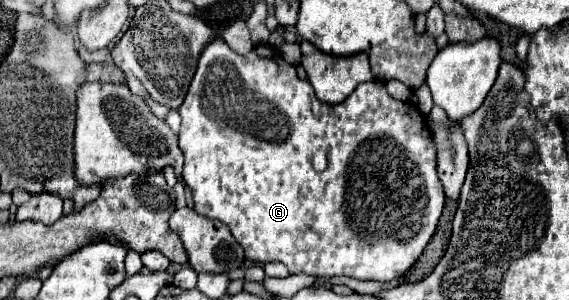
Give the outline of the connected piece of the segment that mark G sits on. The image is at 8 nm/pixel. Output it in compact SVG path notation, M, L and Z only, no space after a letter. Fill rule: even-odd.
M218 38L210 42L198 62L198 70L192 78L192 84L188 88L188 94L184 98L184 104L180 106L182 126L180 126L180 150L184 152L184 172L182 180L188 188L192 188L194 196L194 210L206 218L224 222L238 244L244 248L246 258L254 262L270 262L280 260L288 266L290 274L306 272L320 278L332 278L332 276L350 276L358 280L374 280L374 282L390 282L394 278L400 278L420 256L420 252L426 248L430 238L436 232L438 218L444 208L444 192L442 184L438 180L436 172L436 148L430 140L428 126L420 110L410 102L400 102L388 96L384 82L370 80L360 84L344 102L340 104L324 104L316 98L314 88L308 80L300 80L296 76L296 66L286 64L280 58L280 52L270 50L266 52L266 44L256 46L248 56L240 56L228 48L228 44ZM324 148L328 154L328 168L324 172L316 172L312 168L312 154Z

